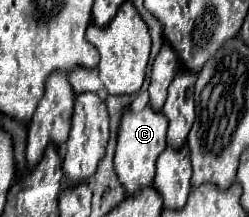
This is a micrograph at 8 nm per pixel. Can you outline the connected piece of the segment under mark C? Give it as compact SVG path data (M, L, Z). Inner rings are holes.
M146 105L138 113L132 113L130 109L122 111L120 125L118 125L118 137L116 137L114 165L116 165L118 177L128 193L136 193L142 187L152 185L154 163L156 163L158 155L162 153L162 149L166 149L166 129L168 129L166 117L160 111L156 113L150 105Z

